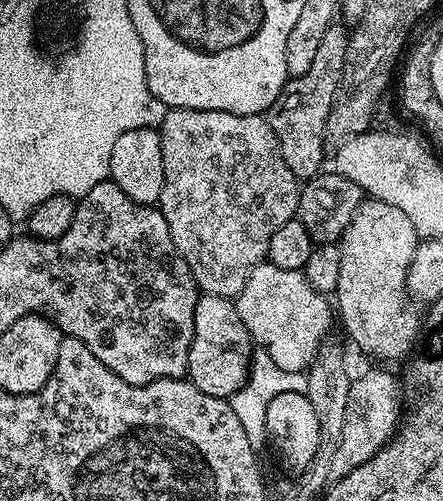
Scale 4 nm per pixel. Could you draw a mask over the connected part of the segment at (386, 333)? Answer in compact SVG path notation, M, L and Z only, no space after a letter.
M368 198L338 242L341 278L333 293L337 319L343 322L348 337L375 359L406 360L420 342L421 315L415 312L416 304L407 294L407 274L419 240L409 217L397 205Z

